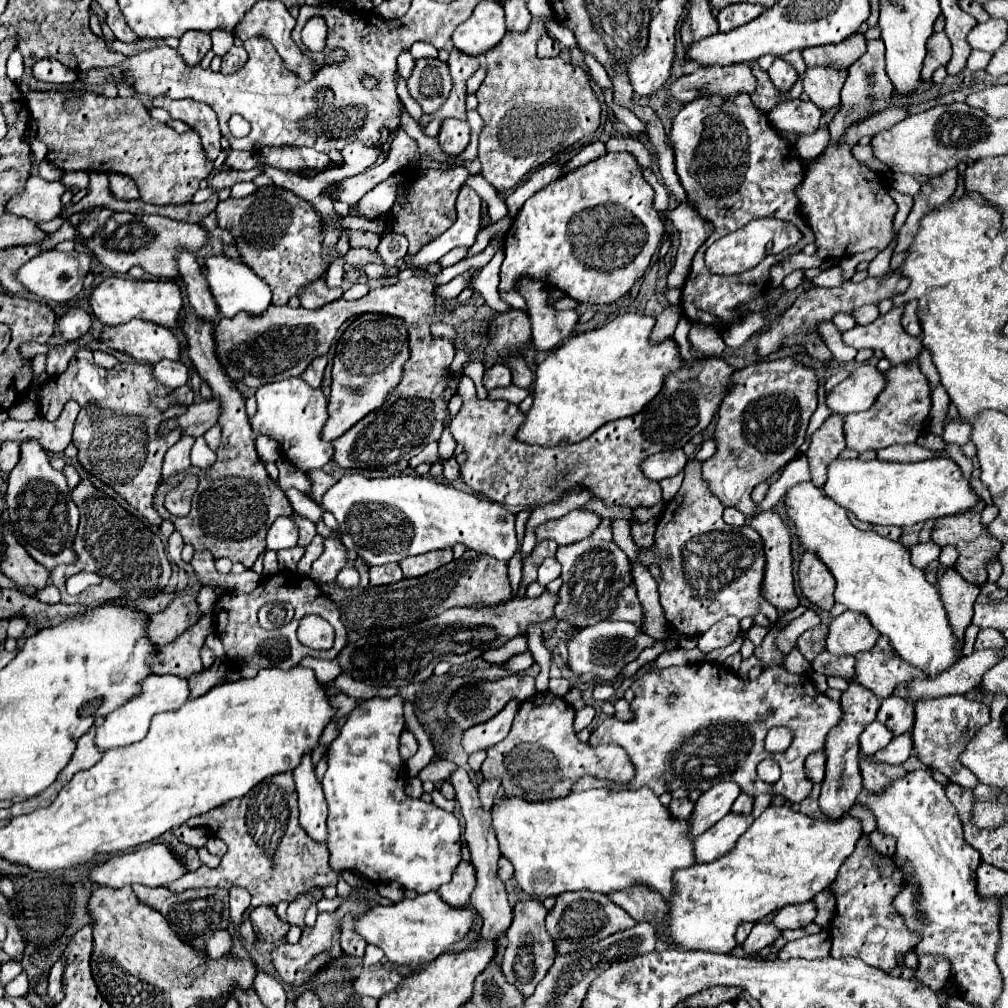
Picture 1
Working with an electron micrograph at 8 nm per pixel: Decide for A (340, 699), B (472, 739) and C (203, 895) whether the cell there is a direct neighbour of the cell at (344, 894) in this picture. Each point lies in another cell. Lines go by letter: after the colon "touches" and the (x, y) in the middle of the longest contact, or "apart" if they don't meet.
A: apart
B: apart
C: apart

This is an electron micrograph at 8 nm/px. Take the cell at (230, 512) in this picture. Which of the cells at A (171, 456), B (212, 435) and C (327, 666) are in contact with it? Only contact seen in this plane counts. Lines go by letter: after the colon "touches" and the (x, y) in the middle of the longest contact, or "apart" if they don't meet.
A: touches (176, 474)
B: touches (221, 436)
C: apart

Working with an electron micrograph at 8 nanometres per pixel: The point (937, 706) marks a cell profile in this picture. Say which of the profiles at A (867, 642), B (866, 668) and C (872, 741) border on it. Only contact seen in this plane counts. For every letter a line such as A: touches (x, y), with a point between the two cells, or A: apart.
A: apart
B: apart
C: apart

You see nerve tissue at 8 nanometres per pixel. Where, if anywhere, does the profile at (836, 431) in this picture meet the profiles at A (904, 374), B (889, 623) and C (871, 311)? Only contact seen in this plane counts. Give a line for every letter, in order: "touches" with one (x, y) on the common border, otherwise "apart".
A: touches (844, 431)
B: touches (815, 484)
C: apart

